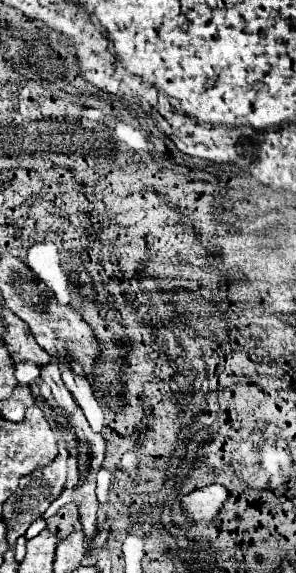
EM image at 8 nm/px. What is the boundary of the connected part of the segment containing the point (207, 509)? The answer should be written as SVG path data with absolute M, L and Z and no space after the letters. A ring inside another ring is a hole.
M212 483L204 489L196 489L190 495L186 495L182 503L194 521L212 525L214 517L218 517L224 503L224 487L218 483Z

